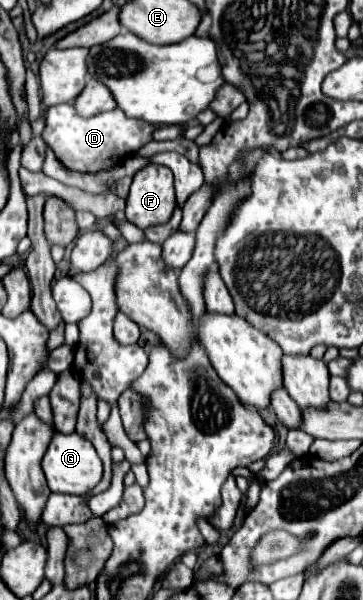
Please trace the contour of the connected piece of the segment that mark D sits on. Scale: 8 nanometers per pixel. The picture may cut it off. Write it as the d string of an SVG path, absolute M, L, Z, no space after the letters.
M57 104L45 112L45 130L41 136L65 168L77 172L99 172L113 168L125 156L137 152L151 140L151 134L153 126L149 122L127 118L121 108L81 118L77 110L73 110L73 104Z

